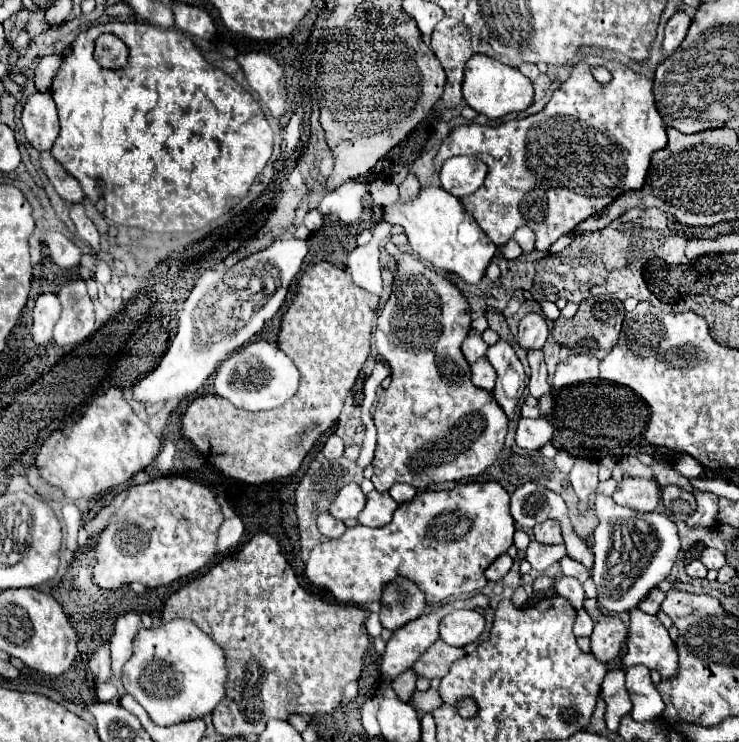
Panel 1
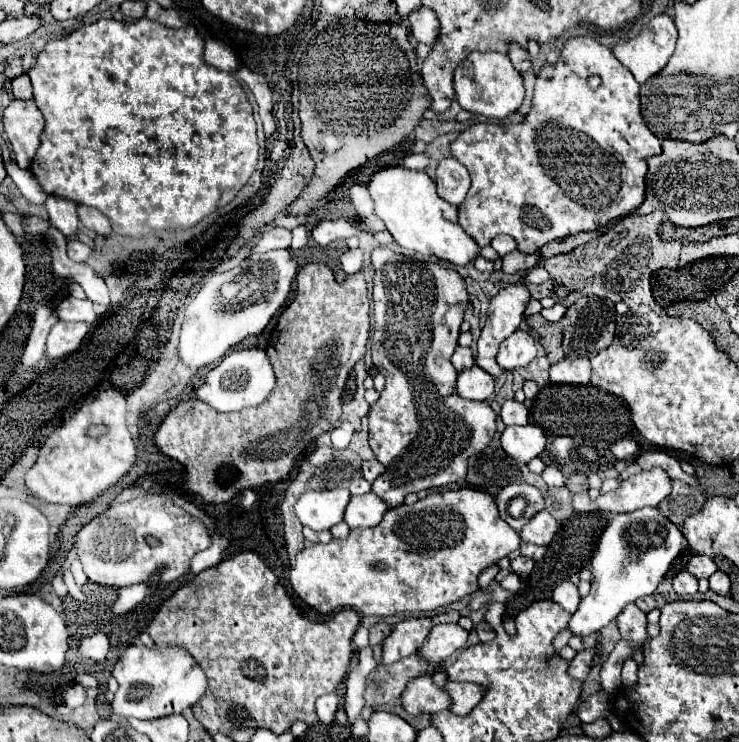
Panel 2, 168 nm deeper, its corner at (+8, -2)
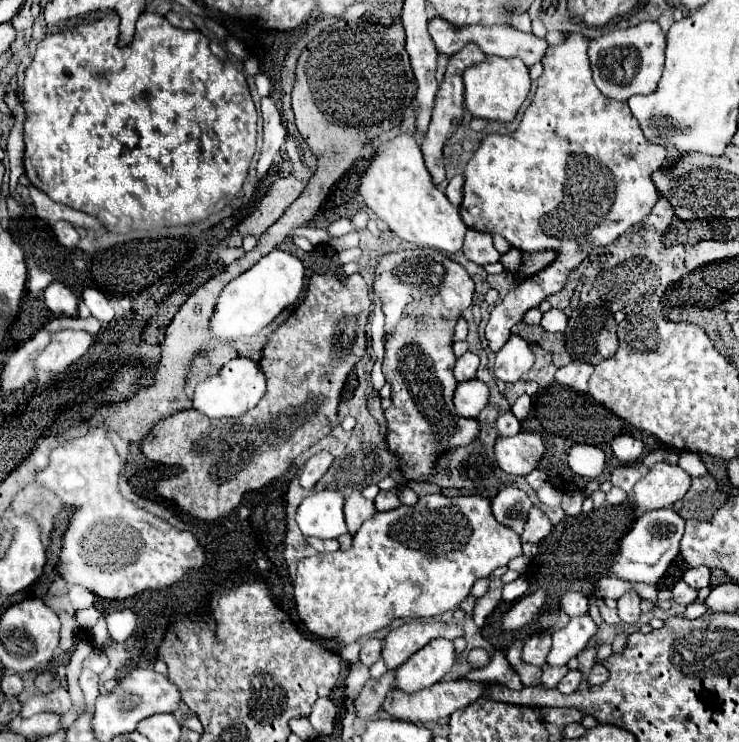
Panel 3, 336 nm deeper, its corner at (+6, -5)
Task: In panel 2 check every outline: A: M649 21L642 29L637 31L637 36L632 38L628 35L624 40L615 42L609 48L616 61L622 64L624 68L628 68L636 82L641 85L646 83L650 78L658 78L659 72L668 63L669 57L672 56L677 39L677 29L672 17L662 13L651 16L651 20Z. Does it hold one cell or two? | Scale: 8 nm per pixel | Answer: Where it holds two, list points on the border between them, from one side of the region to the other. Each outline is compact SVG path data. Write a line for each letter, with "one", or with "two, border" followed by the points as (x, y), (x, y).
A: one

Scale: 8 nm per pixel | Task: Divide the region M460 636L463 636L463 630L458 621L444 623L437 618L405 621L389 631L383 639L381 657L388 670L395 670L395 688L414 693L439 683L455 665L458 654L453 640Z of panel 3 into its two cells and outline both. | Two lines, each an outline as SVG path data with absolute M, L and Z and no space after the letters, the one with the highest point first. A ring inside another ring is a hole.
M437 618L430 621L405 621L387 633L383 639L381 657L388 670L396 670L432 639L454 640L460 636L463 636L463 630L458 621L444 623Z
M434 638L395 670L395 688L414 693L439 683L457 657L453 640Z

